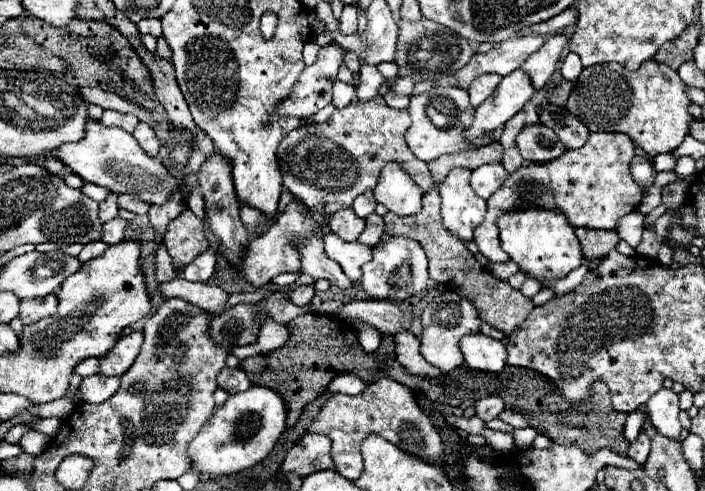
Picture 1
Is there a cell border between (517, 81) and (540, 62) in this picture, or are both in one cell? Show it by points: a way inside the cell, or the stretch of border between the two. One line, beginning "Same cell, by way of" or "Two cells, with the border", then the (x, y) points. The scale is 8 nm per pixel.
Two cells, with the border (519, 68), (521, 69), (521, 71), (524, 71), (529, 76), (529, 79), (531, 79), (531, 85), (533, 85), (533, 87), (536, 90)

